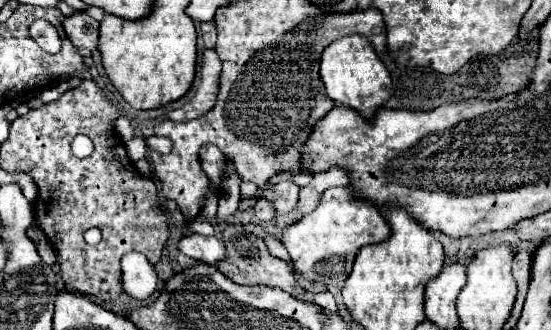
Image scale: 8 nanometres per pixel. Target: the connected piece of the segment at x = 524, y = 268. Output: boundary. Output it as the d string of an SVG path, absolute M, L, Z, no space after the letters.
M519 251L515 255L513 275L517 279L517 285L529 283L529 277L531 277L531 251Z

